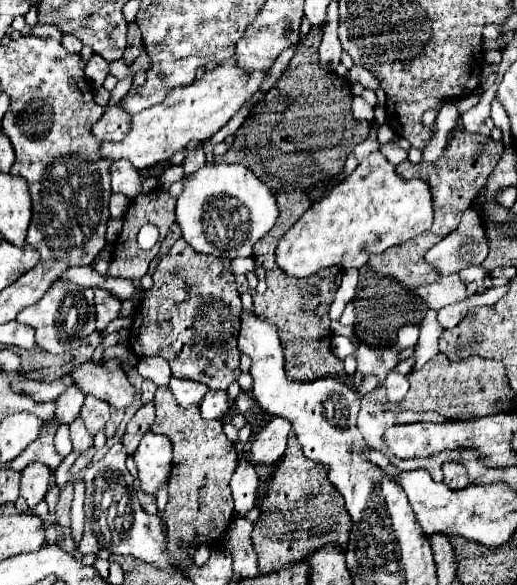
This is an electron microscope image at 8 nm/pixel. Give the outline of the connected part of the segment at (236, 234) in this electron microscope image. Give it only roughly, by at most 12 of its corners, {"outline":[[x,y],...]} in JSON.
{"outline":[[247,167],[181,179],[177,223],[199,253],[249,257],[279,215]]}

